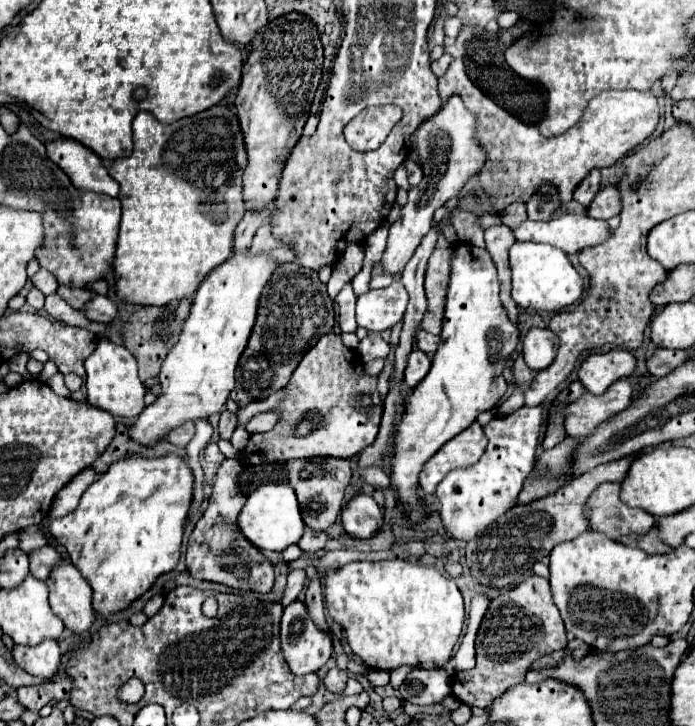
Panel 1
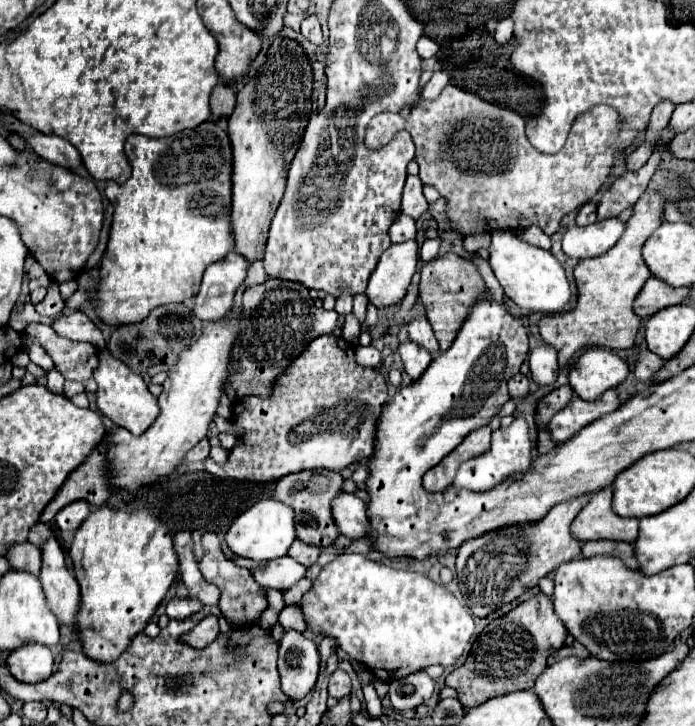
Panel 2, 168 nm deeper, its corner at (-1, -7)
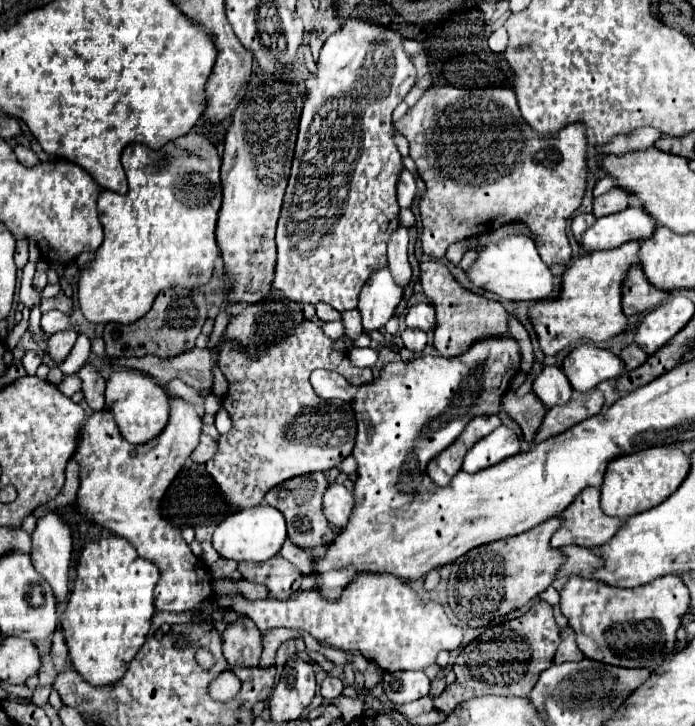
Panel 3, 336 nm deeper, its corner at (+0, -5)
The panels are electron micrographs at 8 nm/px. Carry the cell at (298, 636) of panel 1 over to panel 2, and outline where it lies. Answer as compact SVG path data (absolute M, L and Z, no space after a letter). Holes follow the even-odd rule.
M287 630L279 642L279 676L283 692L291 700L305 698L317 680L319 648L303 632Z

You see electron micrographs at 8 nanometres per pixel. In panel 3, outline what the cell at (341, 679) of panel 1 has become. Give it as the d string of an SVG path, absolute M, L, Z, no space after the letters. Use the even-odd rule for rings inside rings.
M326 676L326 678L322 680L322 684L320 684L320 692L322 692L322 696L328 698L328 700L338 698L340 692L342 692L342 688L344 688L344 684L342 684L342 680L336 678L336 676Z

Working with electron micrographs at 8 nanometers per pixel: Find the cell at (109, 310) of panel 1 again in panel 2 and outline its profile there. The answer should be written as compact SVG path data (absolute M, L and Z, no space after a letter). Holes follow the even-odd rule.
M69 312L65 316L59 316L53 322L53 328L65 338L85 340L85 342L95 344L97 348L105 348L105 338L101 330L95 326L95 322L87 318L85 312Z

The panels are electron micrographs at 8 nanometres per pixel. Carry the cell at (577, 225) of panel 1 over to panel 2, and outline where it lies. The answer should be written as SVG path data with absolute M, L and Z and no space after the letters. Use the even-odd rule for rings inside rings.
M617 218L595 222L589 226L573 226L563 234L563 252L569 258L595 258L615 246L625 224Z

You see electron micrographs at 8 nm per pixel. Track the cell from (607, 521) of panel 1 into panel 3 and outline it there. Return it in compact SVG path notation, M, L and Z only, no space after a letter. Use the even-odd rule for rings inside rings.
M598 488L582 490L582 494L560 514L560 518L562 524L552 536L552 548L560 548L566 544L600 546L608 542L622 526L620 518L606 516L600 510Z

